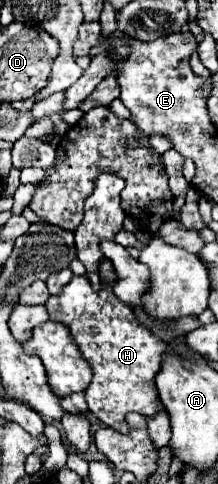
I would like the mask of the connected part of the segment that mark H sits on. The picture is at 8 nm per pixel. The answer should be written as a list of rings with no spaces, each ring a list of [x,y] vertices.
[[[72,277],[60,295],[46,301],[46,311],[52,321],[64,323],[70,329],[78,349],[90,363],[92,383],[84,395],[88,409],[106,427],[128,434],[126,415],[130,411],[142,413],[146,417],[154,417],[156,413],[164,411],[164,405],[158,401],[154,377],[160,369],[166,345],[150,331],[150,327],[136,319],[134,311],[128,309],[128,305],[124,305],[112,293],[112,289],[94,291],[88,277]]]

